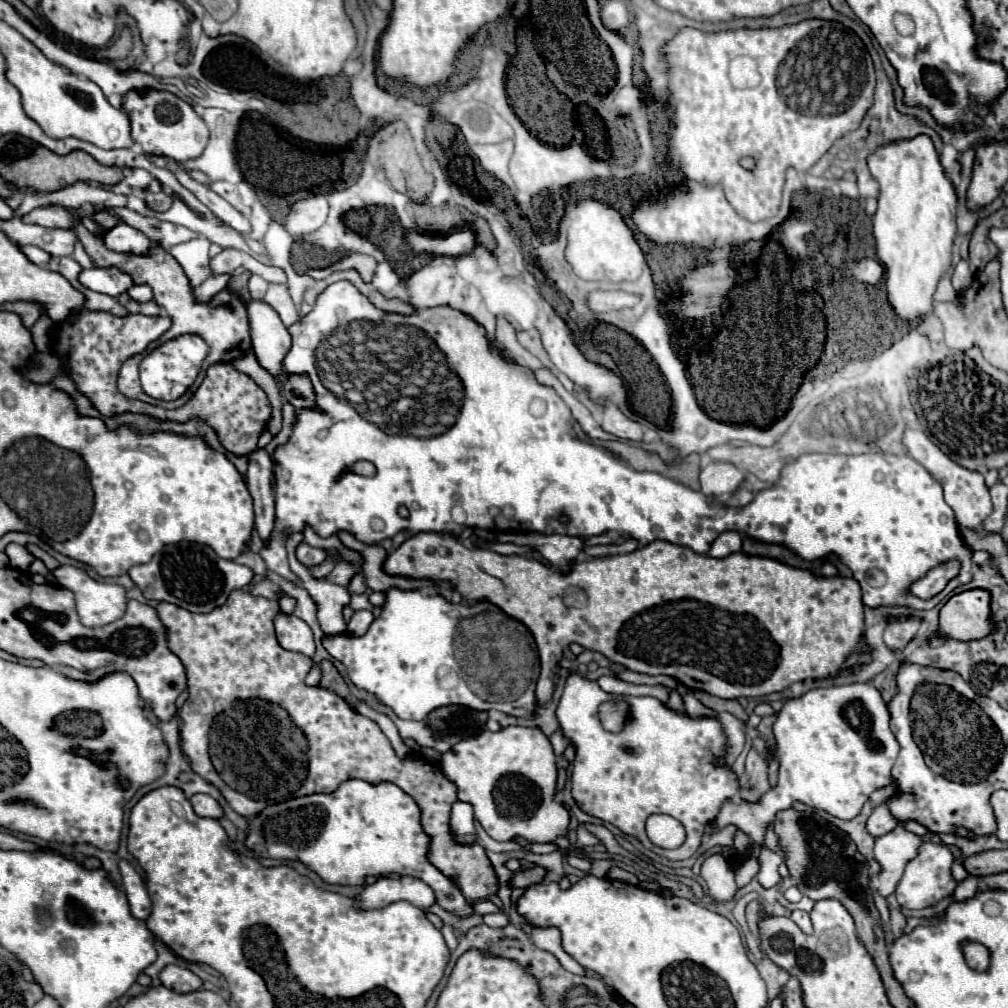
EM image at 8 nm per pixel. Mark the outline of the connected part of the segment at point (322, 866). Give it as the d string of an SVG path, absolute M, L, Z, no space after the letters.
M348 779L340 783L340 787L332 793L312 793L296 799L288 799L276 805L266 807L256 817L248 819L248 835L246 835L246 847L252 849L258 857L274 857L278 861L300 861L306 867L310 867L314 873L318 873L328 885L354 885L362 887L366 885L368 875L410 875L416 879L422 879L432 887L436 893L436 903L458 915L468 917L472 913L486 915L486 913L500 913L502 909L494 905L492 901L476 901L474 905L462 895L458 883L450 879L448 875L442 875L438 867L434 867L428 859L430 853L430 835L422 831L422 811L418 803L404 793L394 783L370 783L364 779Z

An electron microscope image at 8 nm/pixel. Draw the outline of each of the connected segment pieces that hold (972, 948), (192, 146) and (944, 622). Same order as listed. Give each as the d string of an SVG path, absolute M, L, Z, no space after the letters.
M964 941L962 951L966 957L966 963L976 971L986 971L990 967L990 951L988 947L976 943L976 941Z
M130 89L124 95L124 109L130 113L132 139L142 145L144 153L168 155L178 163L198 157L208 143L208 127L194 107L170 91Z
M968 589L952 595L940 609L938 635L956 641L978 641L996 631L988 589Z

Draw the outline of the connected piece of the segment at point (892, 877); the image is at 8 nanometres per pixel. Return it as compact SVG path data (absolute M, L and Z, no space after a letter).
M903 824L876 839L874 853L878 855L876 861L882 865L882 873L872 879L872 885L882 897L894 893L906 864L917 855L921 843L920 837L907 831Z

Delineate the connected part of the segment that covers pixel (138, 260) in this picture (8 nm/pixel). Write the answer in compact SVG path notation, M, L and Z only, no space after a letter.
M56 205L38 207L38 209L30 211L30 213L26 213L26 215L22 217L22 221L24 221L24 223L38 223L38 225L48 228L60 227L60 229L72 229L72 231L78 235L80 243L84 245L86 253L94 259L96 267L118 267L120 271L132 275L134 283L146 283L146 285L150 285L152 291L154 291L156 303L170 315L172 327L170 327L158 341L154 341L142 355L138 353L138 355L130 357L130 359L122 365L120 375L118 375L118 389L120 389L126 397L152 403L152 399L142 391L142 385L140 385L140 375L138 375L140 359L142 359L144 355L148 355L152 349L156 349L158 345L162 345L162 343L166 343L166 341L170 341L170 339L174 339L174 337L178 337L178 335L184 335L184 333L200 335L200 337L208 343L208 347L210 347L210 353L208 353L208 357L204 359L202 369L200 369L200 375L198 375L196 383L192 385L192 389L198 387L198 383L202 381L202 377L204 377L204 373L206 373L206 369L208 369L210 365L214 365L214 363L232 363L232 361L236 361L238 357L242 357L242 355L246 355L246 353L250 351L252 341L250 341L250 327L248 327L246 303L244 303L238 295L234 295L232 291L228 291L228 289L218 291L208 303L198 303L198 301L194 299L194 287L190 285L190 279L186 277L182 265L178 265L178 261L176 261L160 243L152 243L150 253L146 253L146 255L110 251L110 249L104 245L104 239L102 239L100 233L88 233L88 229L86 229L82 223L78 223L78 221L59 221L59 210L57 211Z

